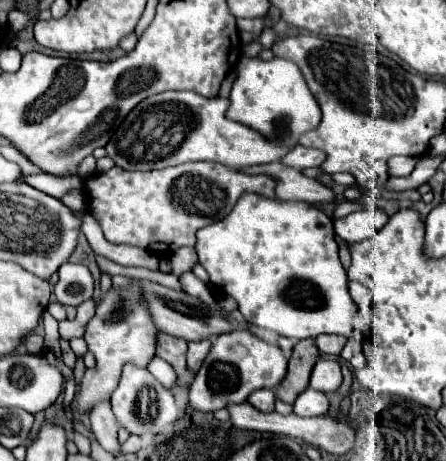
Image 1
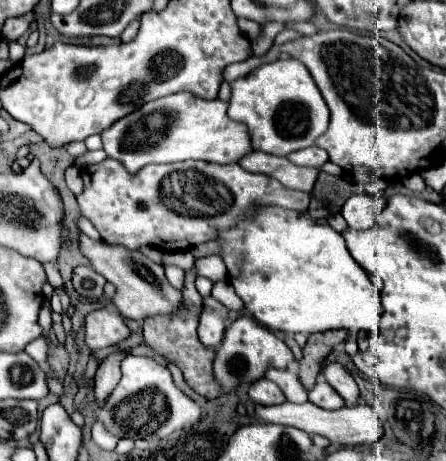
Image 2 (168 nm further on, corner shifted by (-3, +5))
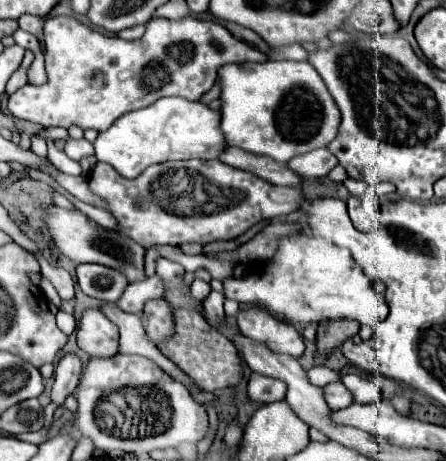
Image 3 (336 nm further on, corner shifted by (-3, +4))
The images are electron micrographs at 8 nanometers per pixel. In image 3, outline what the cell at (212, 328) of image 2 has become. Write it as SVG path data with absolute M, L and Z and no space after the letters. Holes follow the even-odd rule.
M211 291L207 295L207 299L203 301L203 307L205 307L205 313L207 313L207 321L211 321L211 325L215 325L219 319L223 319L223 301L225 301L225 295L219 293L219 291Z

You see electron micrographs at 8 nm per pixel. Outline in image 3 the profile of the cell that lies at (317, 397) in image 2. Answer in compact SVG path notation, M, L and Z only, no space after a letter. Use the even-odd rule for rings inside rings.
M329 383L325 387L325 401L329 403L329 407L333 411L339 411L339 409L345 409L347 405L353 403L353 397L351 397L351 391L345 389L343 383Z

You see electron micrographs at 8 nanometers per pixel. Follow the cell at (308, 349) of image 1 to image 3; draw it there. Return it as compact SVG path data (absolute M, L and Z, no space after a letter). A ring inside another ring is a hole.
M325 321L325 341L317 341L319 353L329 353L331 349L343 345L347 339L357 335L359 331L359 321Z

